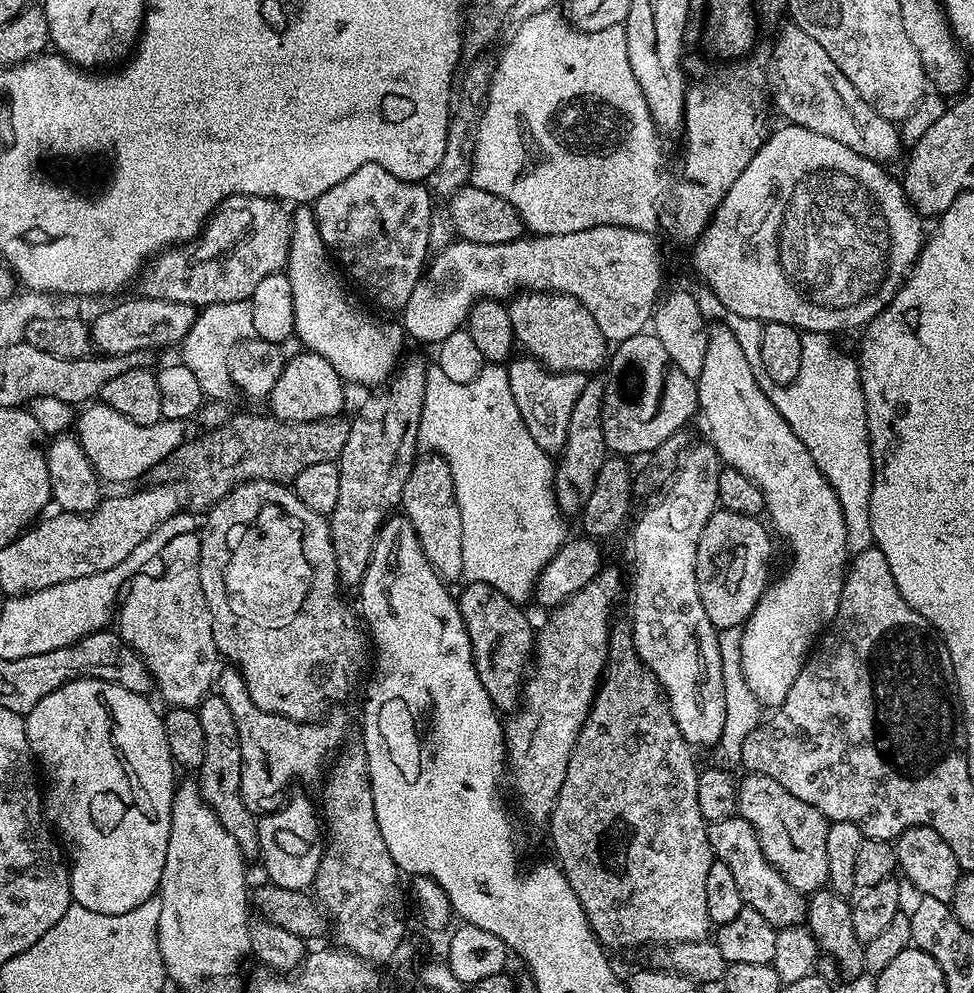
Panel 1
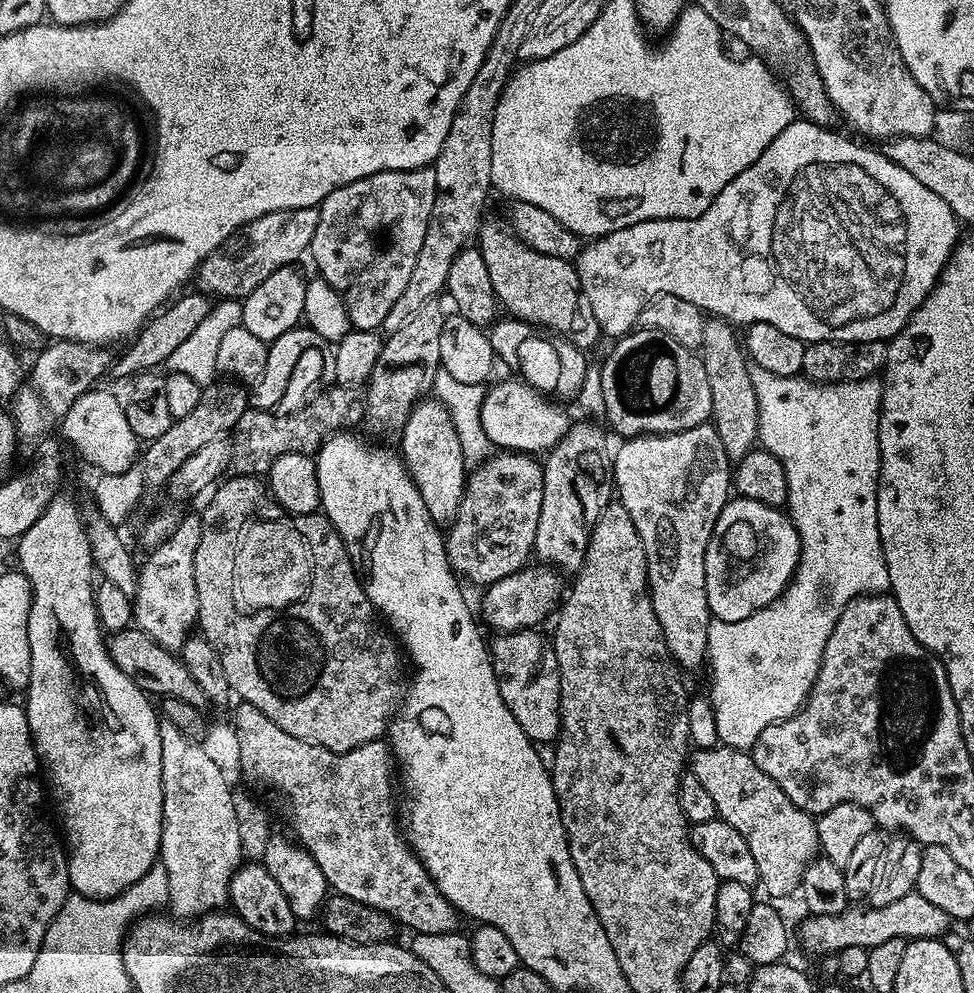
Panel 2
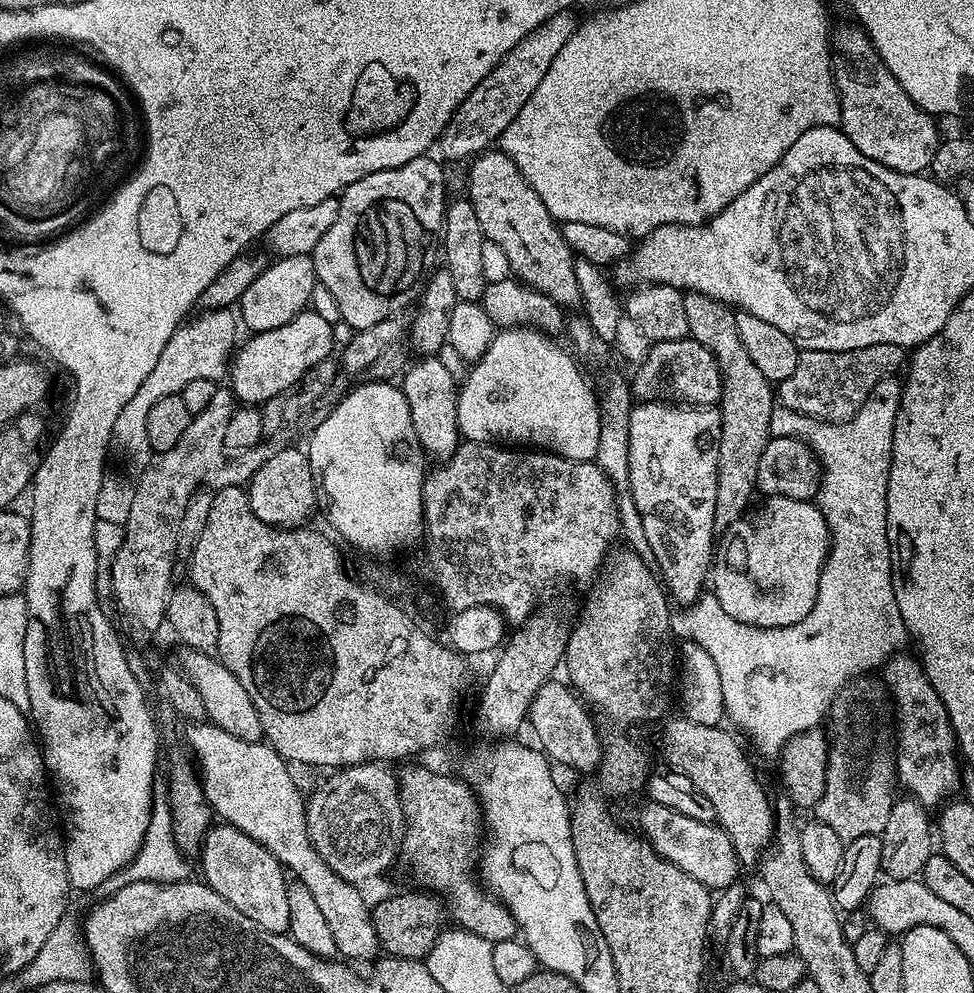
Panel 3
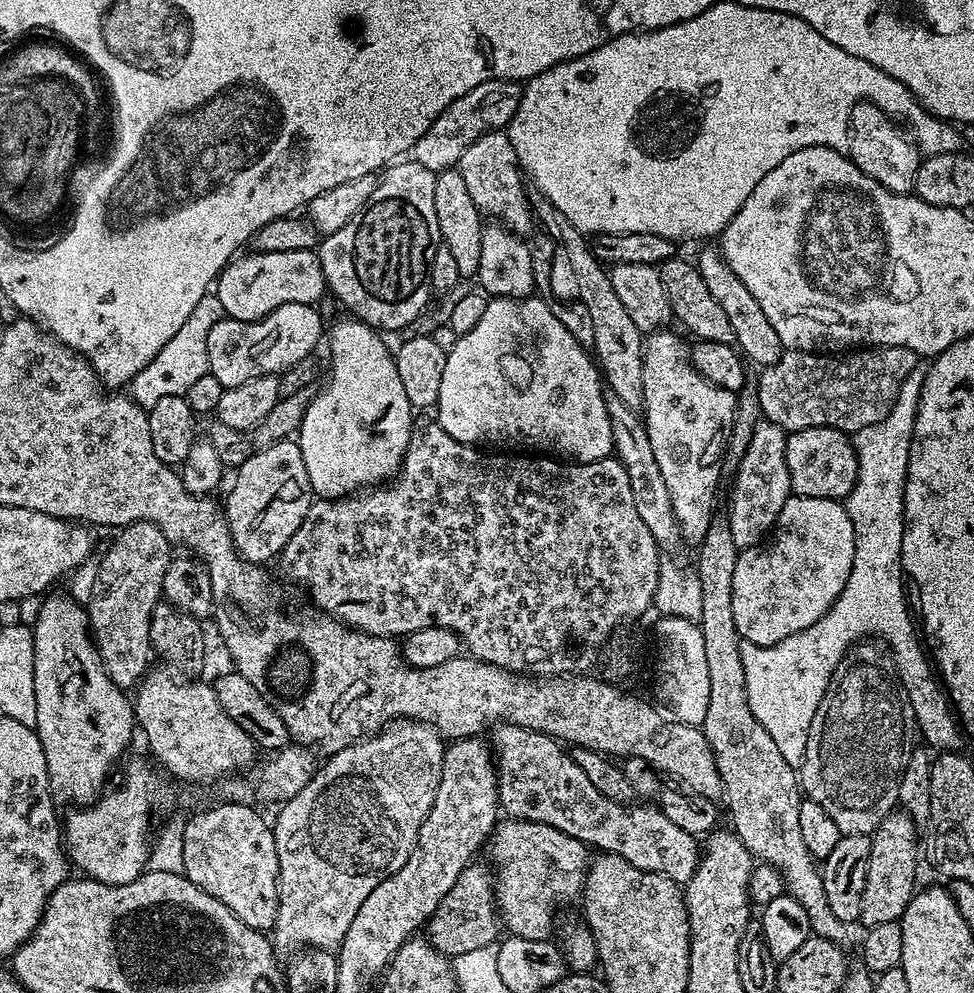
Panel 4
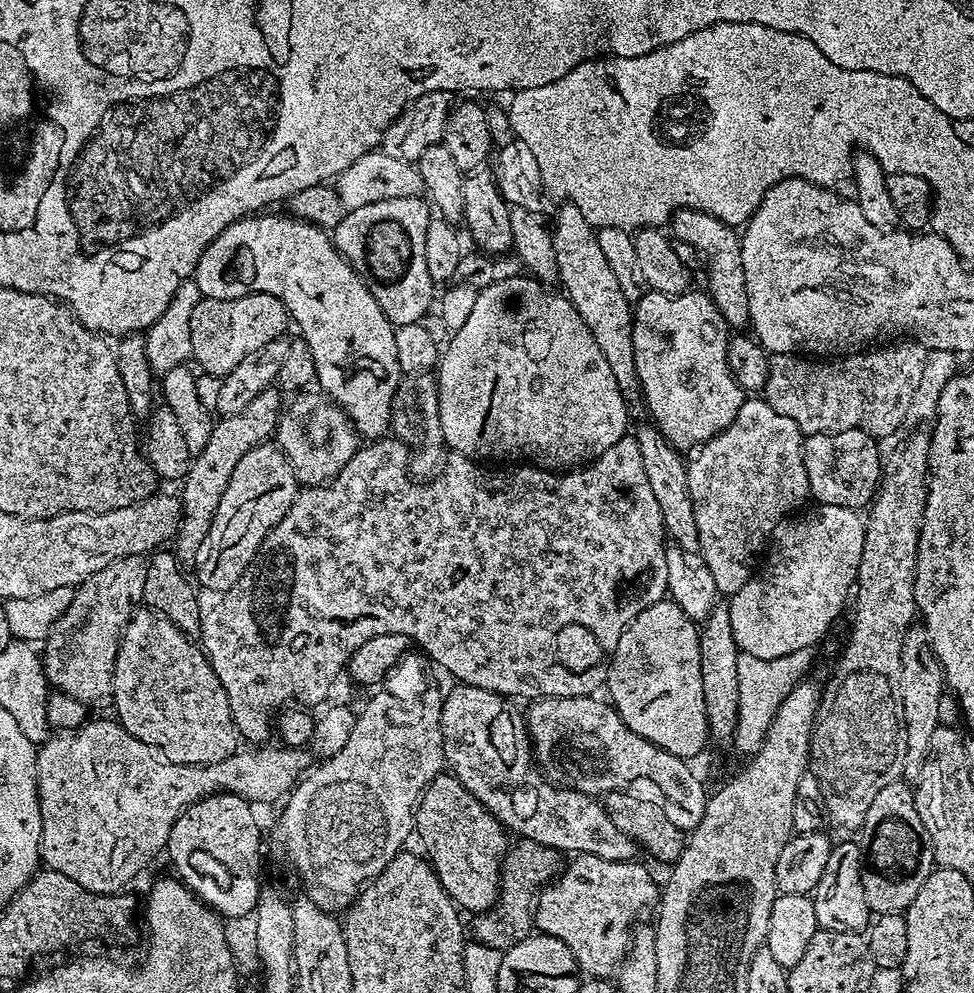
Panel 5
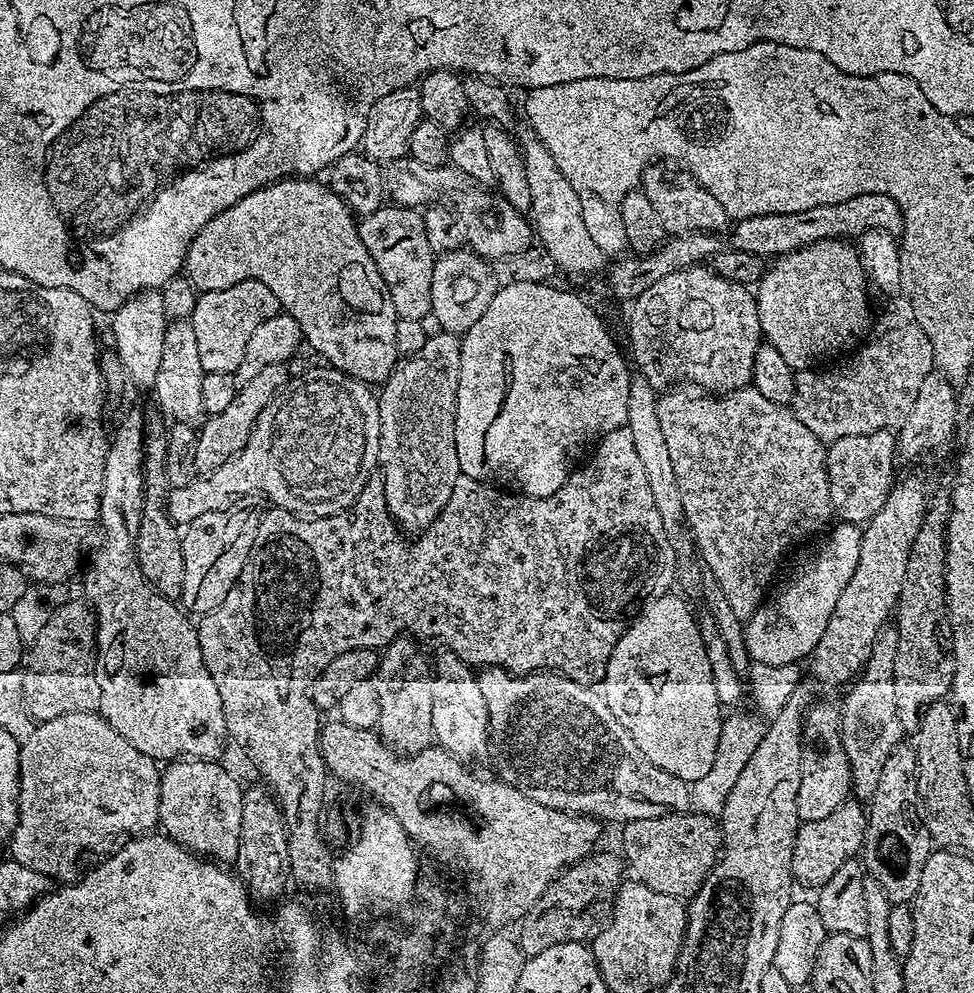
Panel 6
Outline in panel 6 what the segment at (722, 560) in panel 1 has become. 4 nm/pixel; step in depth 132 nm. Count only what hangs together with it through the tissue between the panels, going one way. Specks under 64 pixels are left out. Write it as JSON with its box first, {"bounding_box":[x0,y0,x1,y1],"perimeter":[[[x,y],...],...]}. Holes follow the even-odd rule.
{"bounding_box":[744,522,861,666],"perimeter":[[[843,522],[835,526],[823,537],[816,553],[806,557],[784,581],[781,579],[744,624],[746,650],[752,662],[766,666],[800,664],[803,656],[811,657],[818,646],[818,638],[822,638],[826,622],[830,622],[846,582],[854,575],[854,566],[858,566],[861,529]]]}

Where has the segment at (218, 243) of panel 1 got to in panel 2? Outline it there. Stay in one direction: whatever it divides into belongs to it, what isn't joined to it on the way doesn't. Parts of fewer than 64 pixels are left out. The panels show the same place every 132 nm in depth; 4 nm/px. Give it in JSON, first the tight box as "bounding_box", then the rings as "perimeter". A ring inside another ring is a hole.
{"bounding_box":[194,207,319,300],"perimeter":[[[319,207],[287,208],[243,225],[232,239],[202,261],[194,277],[195,287],[212,298],[240,300],[250,295],[274,270],[295,265],[295,260],[311,249],[319,218]]]}

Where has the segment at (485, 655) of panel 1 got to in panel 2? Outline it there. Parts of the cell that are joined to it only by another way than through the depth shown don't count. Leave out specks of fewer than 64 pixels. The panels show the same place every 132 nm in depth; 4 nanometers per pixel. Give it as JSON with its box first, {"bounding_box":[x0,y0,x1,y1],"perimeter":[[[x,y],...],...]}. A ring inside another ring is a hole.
{"bounding_box":[490,628,560,742],"perimeter":[[[524,628],[520,632],[501,632],[493,635],[493,640],[492,637],[490,640],[490,651],[502,702],[506,702],[510,714],[518,718],[518,726],[522,726],[522,730],[534,742],[541,742],[540,740],[552,742],[560,735],[560,681],[556,678],[548,680],[543,666],[540,665],[544,660],[544,648],[546,652],[546,640],[538,633],[536,628]]]}

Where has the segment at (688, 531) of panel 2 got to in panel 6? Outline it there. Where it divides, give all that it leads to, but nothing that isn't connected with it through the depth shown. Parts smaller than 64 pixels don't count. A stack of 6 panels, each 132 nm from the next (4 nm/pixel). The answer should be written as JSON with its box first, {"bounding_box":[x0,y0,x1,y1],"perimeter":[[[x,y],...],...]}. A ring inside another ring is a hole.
{"bounding_box":[628,266,762,394],"perimeter":[[[693,266],[658,278],[654,286],[642,290],[631,301],[629,308],[632,309],[628,312],[628,344],[640,367],[639,375],[645,376],[652,388],[668,390],[689,380],[705,393],[727,394],[751,385],[754,354],[762,342],[762,333],[756,297],[745,285],[717,276],[707,267]]]}

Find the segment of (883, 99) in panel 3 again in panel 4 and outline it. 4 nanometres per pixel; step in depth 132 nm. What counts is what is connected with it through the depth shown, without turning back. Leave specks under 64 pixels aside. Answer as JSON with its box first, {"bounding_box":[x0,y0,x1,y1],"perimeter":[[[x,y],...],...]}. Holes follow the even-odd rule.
{"bounding_box":[850,102,922,195],"perimeter":[[[865,102],[856,104],[852,111],[850,158],[867,177],[874,178],[894,193],[907,195],[915,187],[922,153],[897,121],[886,115],[877,104]]]}

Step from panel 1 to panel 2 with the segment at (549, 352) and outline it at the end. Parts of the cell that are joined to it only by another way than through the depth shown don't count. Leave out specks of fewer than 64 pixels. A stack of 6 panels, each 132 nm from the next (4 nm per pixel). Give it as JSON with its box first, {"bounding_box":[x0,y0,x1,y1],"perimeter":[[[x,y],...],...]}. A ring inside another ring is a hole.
{"bounding_box":[478,218,602,350],"perimeter":[[[488,218],[481,223],[478,247],[486,262],[486,270],[490,270],[490,283],[494,286],[496,299],[502,305],[503,311],[504,308],[508,311],[505,313],[509,317],[535,324],[537,328],[547,330],[581,350],[589,350],[588,348],[594,347],[599,340],[602,340],[598,318],[594,318],[594,306],[590,306],[590,298],[586,298],[582,290],[582,282],[578,278],[575,267],[569,261],[554,258],[550,254],[542,254],[524,244],[516,237],[516,233],[504,218],[500,220]]]}

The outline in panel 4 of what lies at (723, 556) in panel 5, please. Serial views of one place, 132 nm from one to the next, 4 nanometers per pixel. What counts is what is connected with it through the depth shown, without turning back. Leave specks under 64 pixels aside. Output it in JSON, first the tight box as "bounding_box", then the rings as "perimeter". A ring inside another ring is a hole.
{"bounding_box":[726,422,793,549],"perimeter":[[[761,422],[756,425],[754,434],[750,438],[750,446],[746,446],[746,454],[735,465],[734,472],[736,477],[732,480],[732,493],[728,496],[728,517],[726,523],[730,530],[730,538],[734,538],[737,549],[753,548],[754,545],[761,543],[776,527],[776,519],[786,506],[789,496],[793,495],[790,486],[790,470],[786,470],[786,442],[788,433],[777,424]]]}

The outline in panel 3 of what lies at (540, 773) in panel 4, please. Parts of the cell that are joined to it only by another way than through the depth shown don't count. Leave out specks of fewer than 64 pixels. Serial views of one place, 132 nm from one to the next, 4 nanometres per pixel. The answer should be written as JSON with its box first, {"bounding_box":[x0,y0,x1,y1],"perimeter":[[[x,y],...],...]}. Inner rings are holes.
{"bounding_box":[637,802,742,890],"perimeter":[[[644,802],[637,814],[640,823],[639,835],[648,841],[650,847],[662,858],[674,862],[678,870],[686,870],[690,878],[702,882],[710,890],[729,888],[737,883],[739,872],[742,872],[740,859],[734,854],[734,842],[730,842],[730,834],[713,822],[698,822],[698,818],[686,818],[686,814],[678,814],[670,810],[670,806],[662,806]]]}

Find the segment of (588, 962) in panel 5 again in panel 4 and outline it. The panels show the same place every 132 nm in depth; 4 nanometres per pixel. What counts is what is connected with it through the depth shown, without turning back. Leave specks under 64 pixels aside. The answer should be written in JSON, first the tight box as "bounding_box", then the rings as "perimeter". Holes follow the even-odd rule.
{"bounding_box":[486,818,590,939],"perimeter":[[[504,818],[493,828],[486,852],[492,855],[493,865],[491,864],[491,867],[494,869],[496,911],[500,913],[503,927],[518,938],[549,939],[553,935],[551,933],[552,923],[556,920],[556,911],[563,904],[570,903],[575,896],[577,899],[583,893],[584,876],[588,872],[590,863],[588,845],[578,838],[562,834],[562,830],[555,829],[554,826],[528,820]]]}

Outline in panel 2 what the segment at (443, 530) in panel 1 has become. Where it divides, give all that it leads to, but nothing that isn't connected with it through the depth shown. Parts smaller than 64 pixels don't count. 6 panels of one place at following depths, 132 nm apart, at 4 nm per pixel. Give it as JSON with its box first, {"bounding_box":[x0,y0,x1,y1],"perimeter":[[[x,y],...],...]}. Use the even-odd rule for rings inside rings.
{"bounding_box":[399,398,466,526],"perimeter":[[[435,398],[420,399],[399,440],[404,446],[404,465],[412,475],[418,494],[422,494],[422,502],[426,502],[426,510],[430,510],[433,522],[441,526],[451,525],[464,497],[466,461],[462,454],[462,442],[458,442],[458,432],[454,430],[454,422],[443,402]]]}

